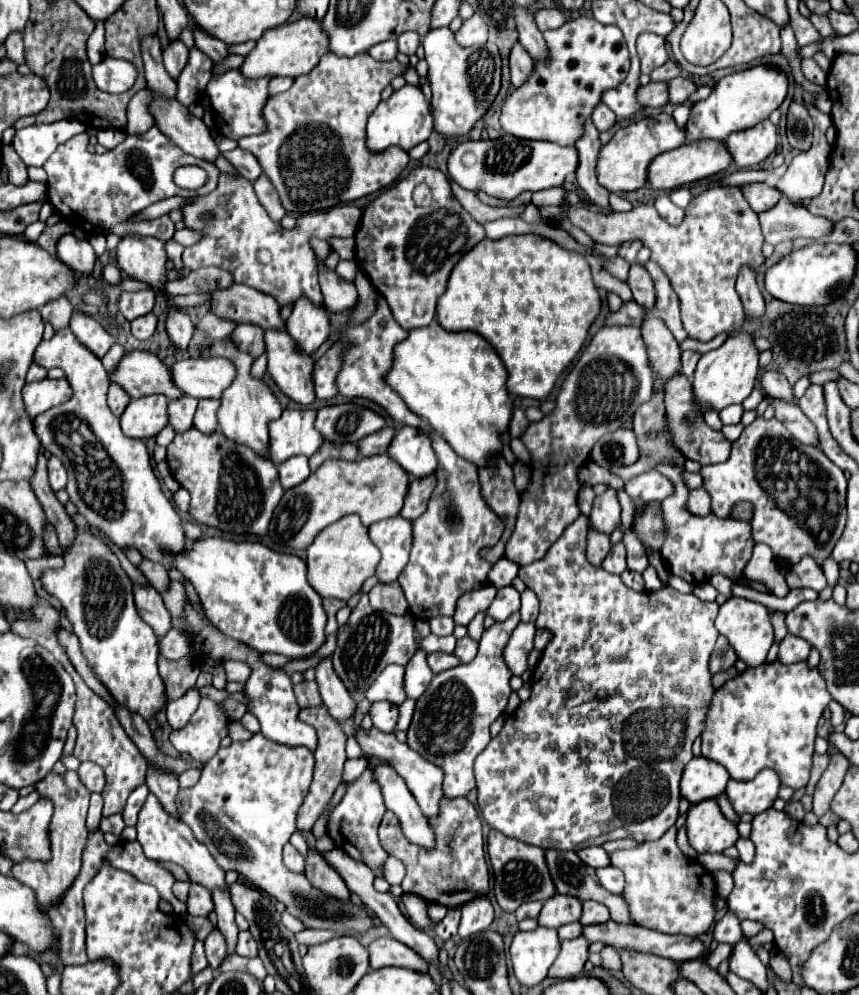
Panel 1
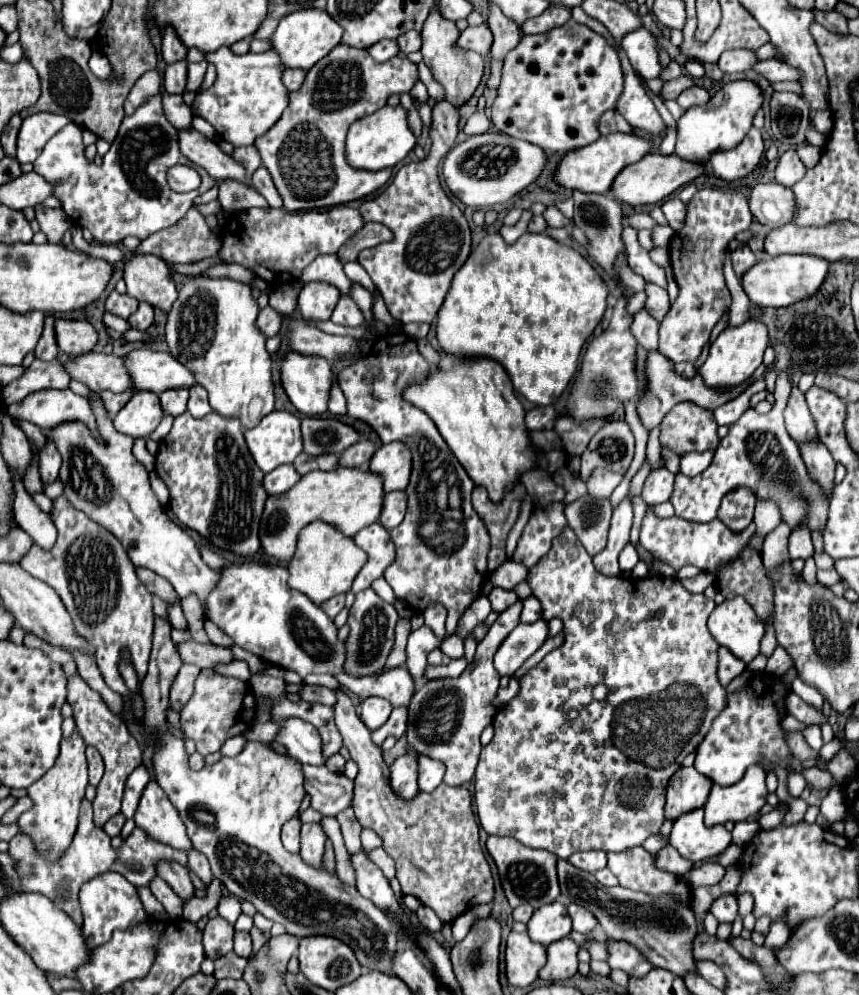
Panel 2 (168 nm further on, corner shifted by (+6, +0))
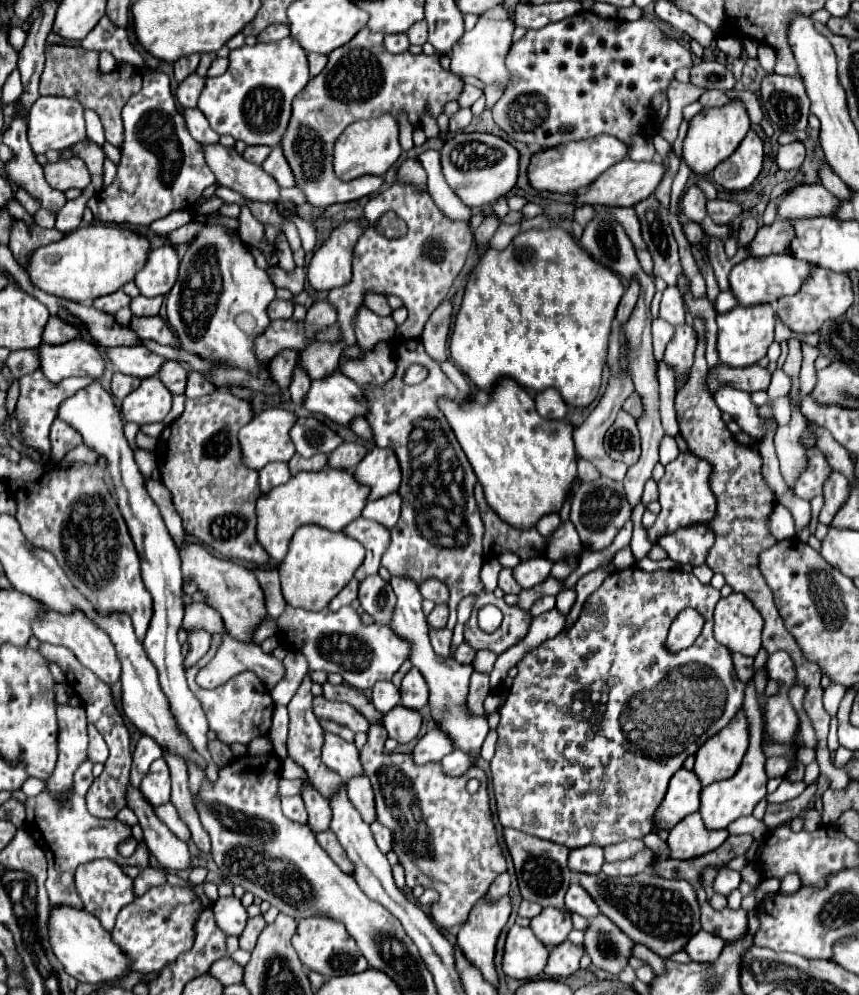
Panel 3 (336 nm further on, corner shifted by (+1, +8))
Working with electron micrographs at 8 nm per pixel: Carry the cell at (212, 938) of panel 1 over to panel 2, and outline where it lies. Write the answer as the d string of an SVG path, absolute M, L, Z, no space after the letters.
M220 915L210 919L206 929L204 929L206 957L218 959L218 957L226 955L228 951L232 951L232 945L234 945L232 939L234 939L234 925L232 923L222 919Z

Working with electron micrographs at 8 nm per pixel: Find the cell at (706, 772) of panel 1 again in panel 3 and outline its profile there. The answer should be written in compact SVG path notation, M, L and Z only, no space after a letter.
M679 769L671 781L665 799L661 801L657 815L655 815L655 827L657 829L671 829L675 827L685 815L695 813L699 809L699 793L703 785L699 777L689 769Z

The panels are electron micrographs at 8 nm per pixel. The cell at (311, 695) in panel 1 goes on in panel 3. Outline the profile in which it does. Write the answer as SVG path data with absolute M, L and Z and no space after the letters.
M323 683L323 697L329 701L343 701L353 705L367 721L381 721L383 715L377 713L377 709L373 707L373 703L367 699L367 695L351 685L339 683L339 685L331 685L331 683Z

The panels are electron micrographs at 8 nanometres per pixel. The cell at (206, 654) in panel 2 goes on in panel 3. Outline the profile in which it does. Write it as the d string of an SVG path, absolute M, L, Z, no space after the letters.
M223 633L223 641L215 653L215 657L209 661L209 665L205 669L199 671L197 675L197 683L201 687L207 689L215 689L219 685L223 685L225 681L229 681L233 675L241 673L241 671L253 671L265 685L267 689L273 689L277 685L277 681L283 677L283 663L277 661L273 655L261 651L259 645L255 643L247 643L247 641L235 641L233 637L229 637L227 633Z

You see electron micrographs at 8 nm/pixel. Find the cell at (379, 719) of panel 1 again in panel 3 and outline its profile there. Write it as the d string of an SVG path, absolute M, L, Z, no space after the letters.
M377 681L371 689L371 703L379 713L389 713L399 705L399 689L391 681Z

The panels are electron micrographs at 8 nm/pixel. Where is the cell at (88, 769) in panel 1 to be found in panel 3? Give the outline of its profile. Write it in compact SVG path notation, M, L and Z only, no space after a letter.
M89 723L89 761L91 763L105 763L107 757L109 757L109 751L107 751L107 745L105 745L103 737Z

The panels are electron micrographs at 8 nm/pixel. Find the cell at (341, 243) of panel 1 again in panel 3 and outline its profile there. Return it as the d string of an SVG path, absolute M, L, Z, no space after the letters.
M341 223L329 241L321 245L307 269L307 281L313 291L325 293L351 281L351 255L361 229L355 223Z

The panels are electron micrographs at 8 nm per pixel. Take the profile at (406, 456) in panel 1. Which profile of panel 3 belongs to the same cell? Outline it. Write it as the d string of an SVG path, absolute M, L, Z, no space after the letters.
M373 447L365 455L365 459L357 465L355 477L359 483L371 487L369 501L395 493L399 489L399 481L401 481L399 459L395 457L395 451Z

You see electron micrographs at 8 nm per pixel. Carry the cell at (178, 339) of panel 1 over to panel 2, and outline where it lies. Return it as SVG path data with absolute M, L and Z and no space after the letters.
M134 255L126 261L124 281L130 297L160 307L164 313L170 311L174 297L178 297L172 269L154 255Z

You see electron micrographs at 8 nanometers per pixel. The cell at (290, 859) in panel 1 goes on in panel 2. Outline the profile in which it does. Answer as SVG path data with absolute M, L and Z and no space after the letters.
M292 817L282 827L282 843L290 853L298 853L300 849L300 825L302 821L298 817Z

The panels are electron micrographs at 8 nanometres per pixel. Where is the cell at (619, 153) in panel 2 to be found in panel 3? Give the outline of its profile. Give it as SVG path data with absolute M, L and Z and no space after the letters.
M607 135L543 149L531 157L529 181L539 191L551 191L551 193L579 191L579 189L585 189L587 185L591 185L591 181L595 181L595 177L605 173L611 165L623 161L627 157L627 153L629 153L629 149L627 149L627 145L623 145L623 141L619 141L615 137L607 137Z

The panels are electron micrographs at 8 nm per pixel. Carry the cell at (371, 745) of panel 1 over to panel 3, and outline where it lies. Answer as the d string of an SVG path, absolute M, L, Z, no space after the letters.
M455 749L453 753L441 759L441 767L443 767L443 773L447 775L461 775L471 767L471 763L469 763L469 757L461 749Z

